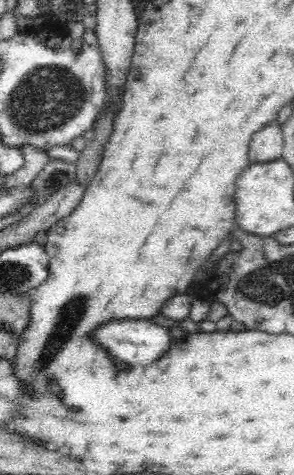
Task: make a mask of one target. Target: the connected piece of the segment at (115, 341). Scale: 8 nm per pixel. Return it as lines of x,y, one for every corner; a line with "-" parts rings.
120,320
109,322
95,330
91,337
101,349
105,349
114,358
130,365
146,365
158,362
170,349
170,335
164,327
154,325
152,320

